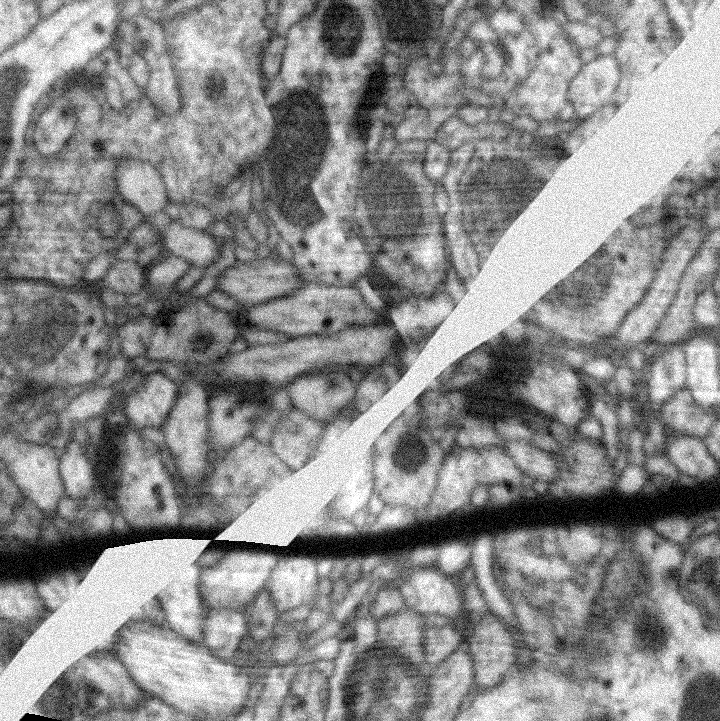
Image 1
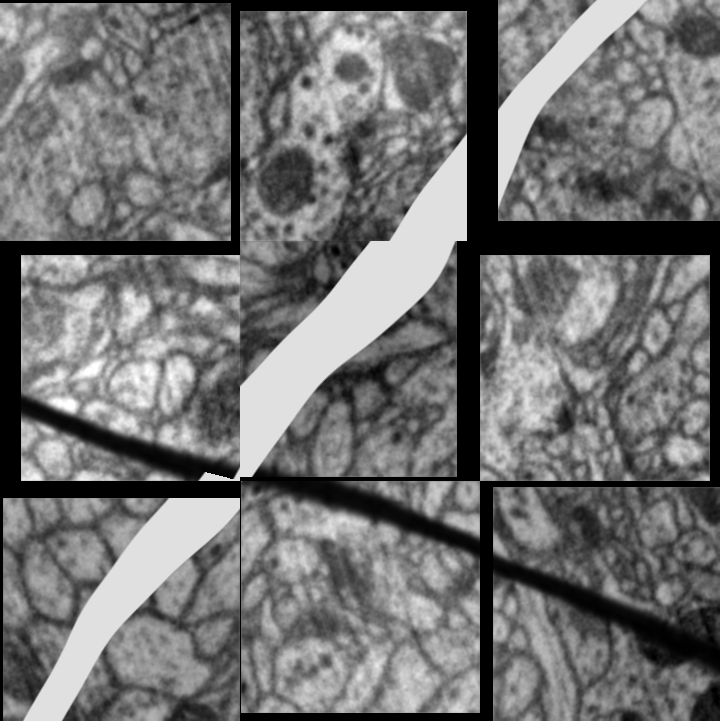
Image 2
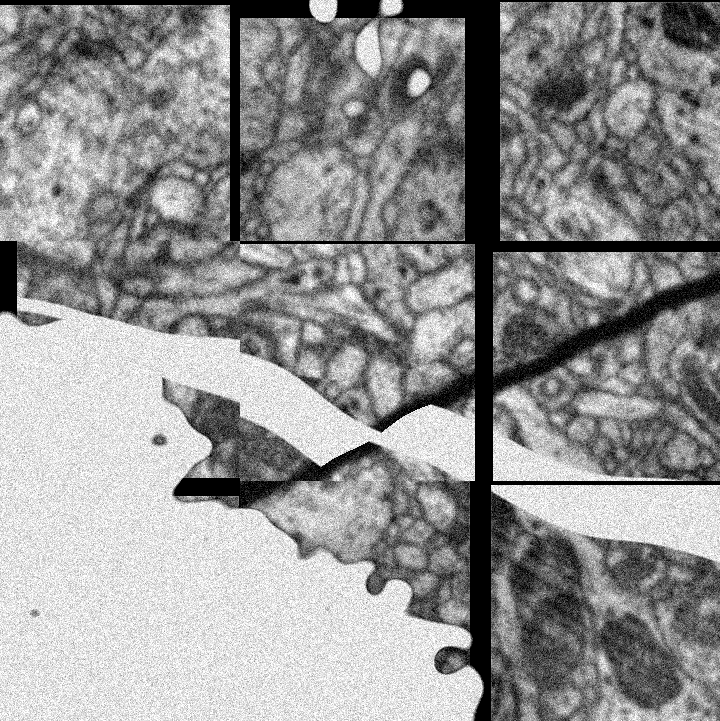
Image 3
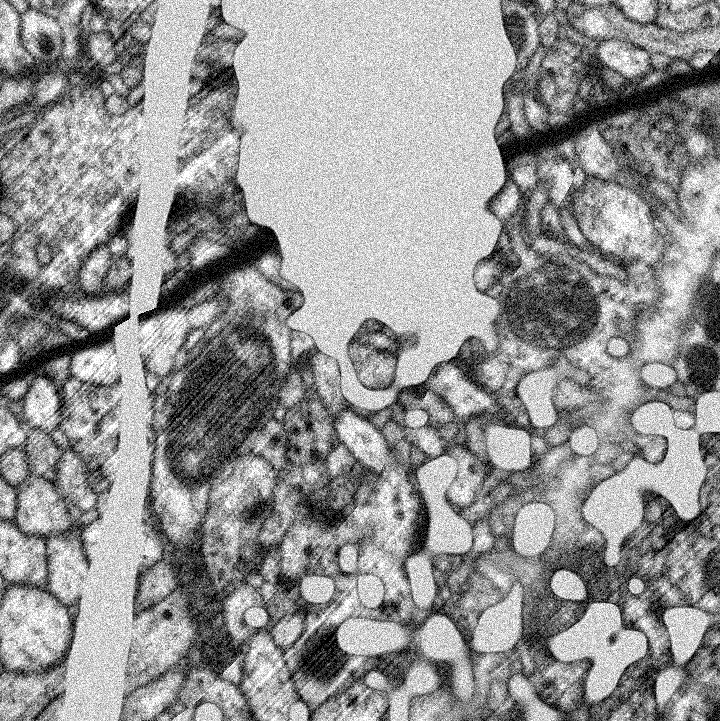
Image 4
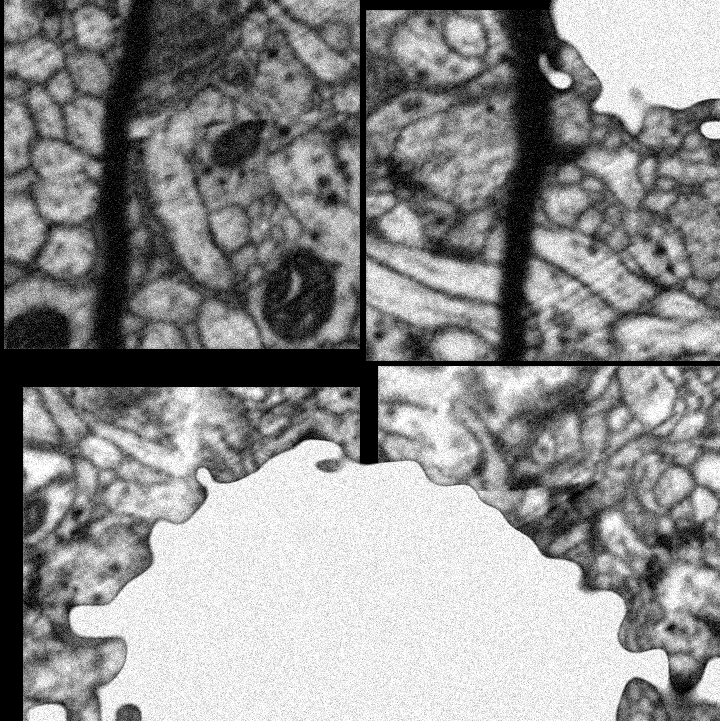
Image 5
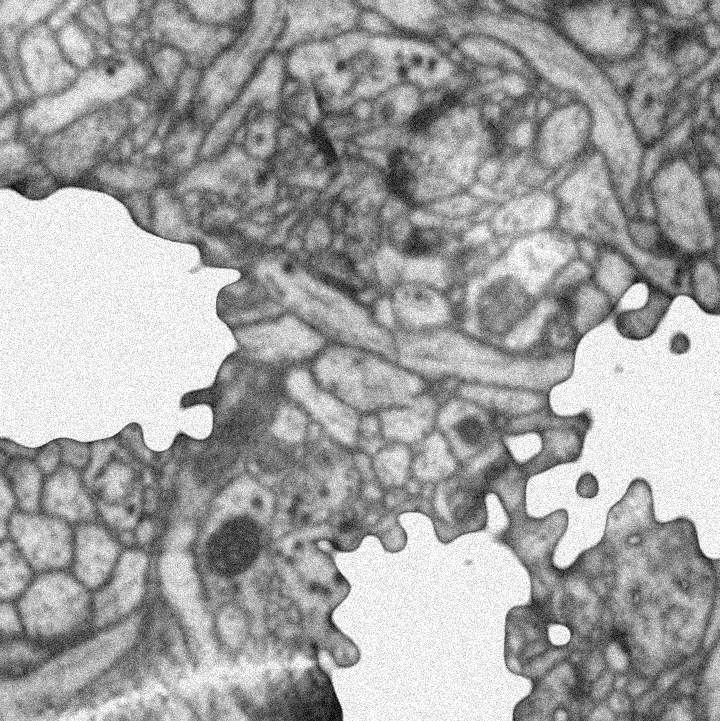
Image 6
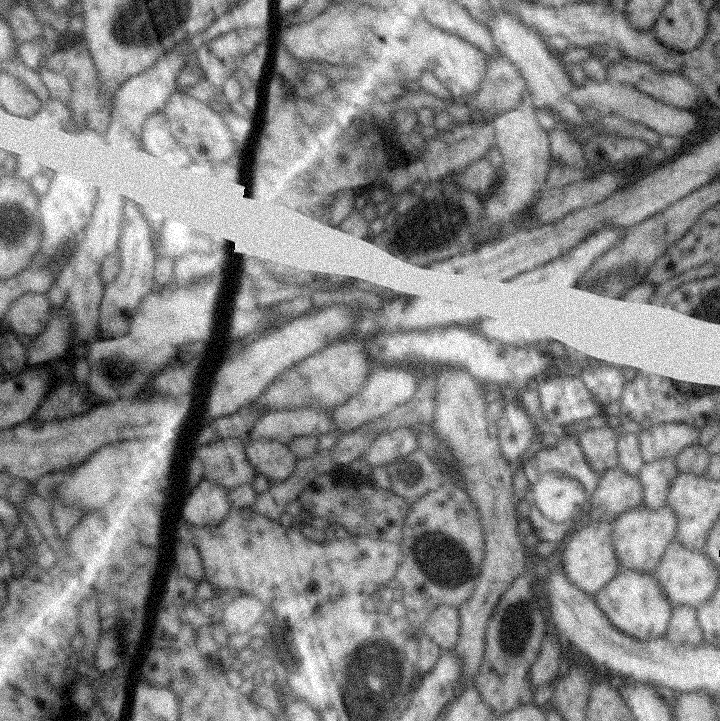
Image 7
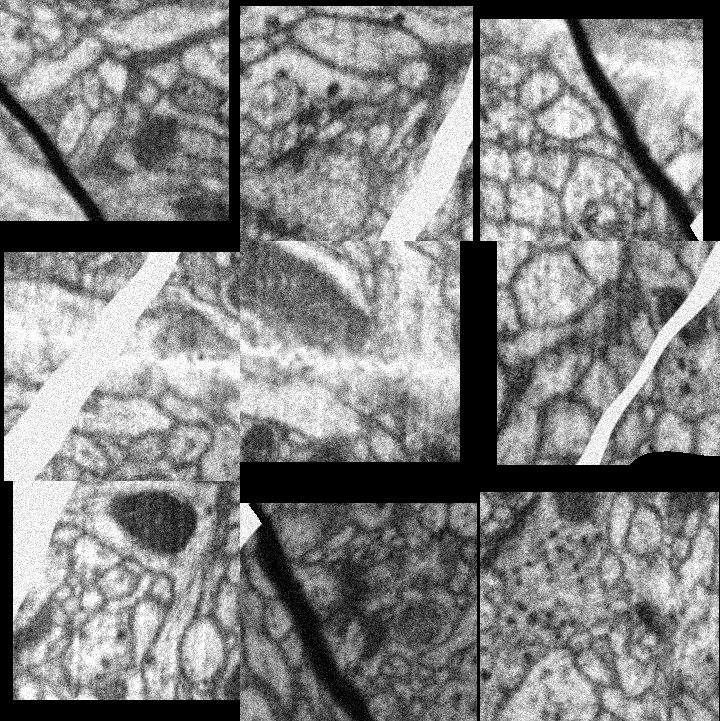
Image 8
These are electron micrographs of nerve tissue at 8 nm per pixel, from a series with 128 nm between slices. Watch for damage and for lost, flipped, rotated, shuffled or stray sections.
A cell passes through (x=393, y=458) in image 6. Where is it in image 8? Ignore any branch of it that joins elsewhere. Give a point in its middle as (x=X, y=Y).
(x=185, y=444)

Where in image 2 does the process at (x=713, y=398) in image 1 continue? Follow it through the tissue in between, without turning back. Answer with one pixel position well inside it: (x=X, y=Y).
(x=657, y=332)

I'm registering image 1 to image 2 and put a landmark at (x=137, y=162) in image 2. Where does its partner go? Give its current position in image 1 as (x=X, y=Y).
(x=156, y=171)

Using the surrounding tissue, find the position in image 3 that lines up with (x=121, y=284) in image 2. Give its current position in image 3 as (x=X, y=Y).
(x=131, y=265)

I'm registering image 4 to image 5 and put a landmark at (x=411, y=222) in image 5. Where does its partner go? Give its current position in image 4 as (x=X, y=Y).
(x=13, y=234)

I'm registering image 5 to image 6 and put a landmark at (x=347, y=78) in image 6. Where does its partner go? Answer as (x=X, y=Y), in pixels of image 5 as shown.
(x=677, y=117)

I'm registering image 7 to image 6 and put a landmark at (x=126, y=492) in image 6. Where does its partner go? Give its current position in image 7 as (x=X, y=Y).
(x=551, y=505)

